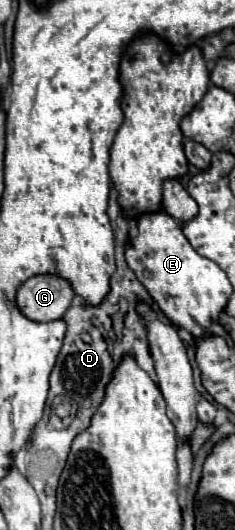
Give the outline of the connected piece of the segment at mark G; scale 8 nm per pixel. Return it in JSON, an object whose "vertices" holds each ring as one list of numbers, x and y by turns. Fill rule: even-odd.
{"vertices":[[32,276,16,292,18,310,34,322,52,322,64,316,74,292,56,276]]}

